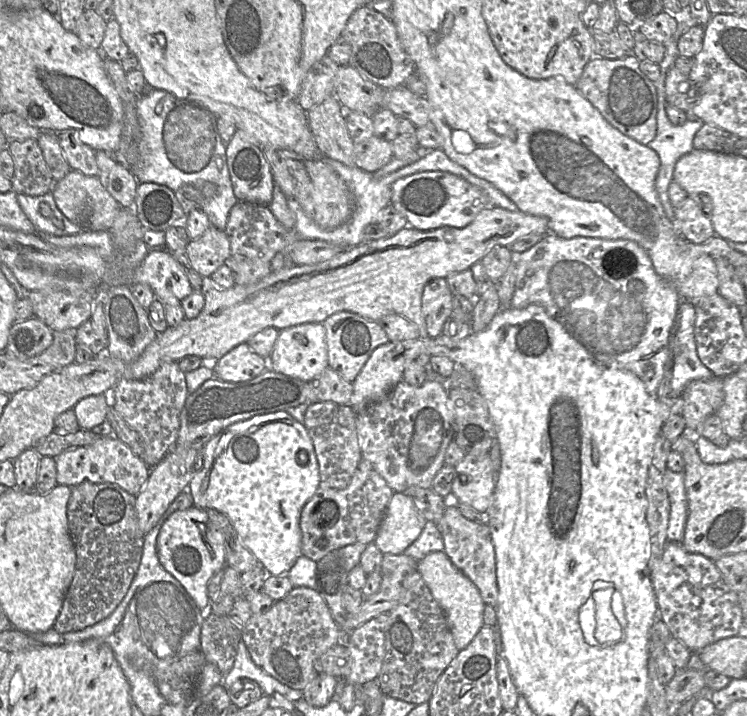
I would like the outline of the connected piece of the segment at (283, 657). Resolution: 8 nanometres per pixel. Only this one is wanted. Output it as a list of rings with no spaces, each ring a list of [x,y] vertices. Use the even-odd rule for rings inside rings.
[[[294,587],[270,610],[252,615],[241,629],[241,640],[253,662],[282,684],[301,691],[318,675],[314,662],[343,637],[323,597],[307,587]]]

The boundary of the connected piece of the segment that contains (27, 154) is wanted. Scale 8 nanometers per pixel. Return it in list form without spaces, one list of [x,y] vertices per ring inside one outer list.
[[[36,139],[10,141],[7,145],[14,160],[12,191],[41,196],[53,191],[53,179]]]

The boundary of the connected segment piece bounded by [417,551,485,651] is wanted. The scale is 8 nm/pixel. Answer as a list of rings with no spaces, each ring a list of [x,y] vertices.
[[[444,551],[431,552],[419,560],[417,571],[421,574],[435,601],[442,608],[456,648],[459,651],[465,649],[484,626],[485,603],[478,589],[452,564]]]

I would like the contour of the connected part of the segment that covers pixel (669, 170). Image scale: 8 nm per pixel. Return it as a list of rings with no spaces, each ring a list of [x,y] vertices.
[[[659,76],[659,78],[654,81],[657,94],[657,131],[655,138],[648,144],[648,146],[653,149],[660,158],[660,168],[656,177],[655,186],[659,194],[660,201],[664,208],[667,217],[670,220],[674,220],[674,208],[670,202],[668,188],[670,183],[673,181],[673,173],[676,162],[683,155],[691,152],[693,147],[693,139],[697,131],[702,127],[704,122],[699,118],[695,118],[691,112],[686,112],[687,121],[683,125],[675,126],[673,125],[666,113],[666,93],[665,93],[665,80],[666,76]]]

